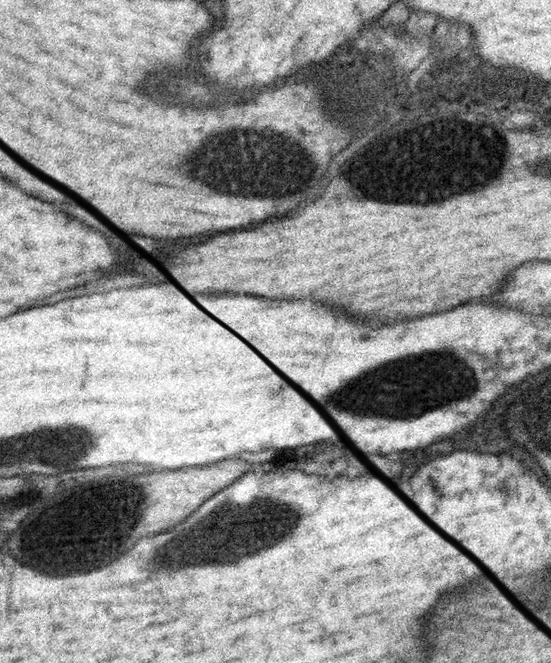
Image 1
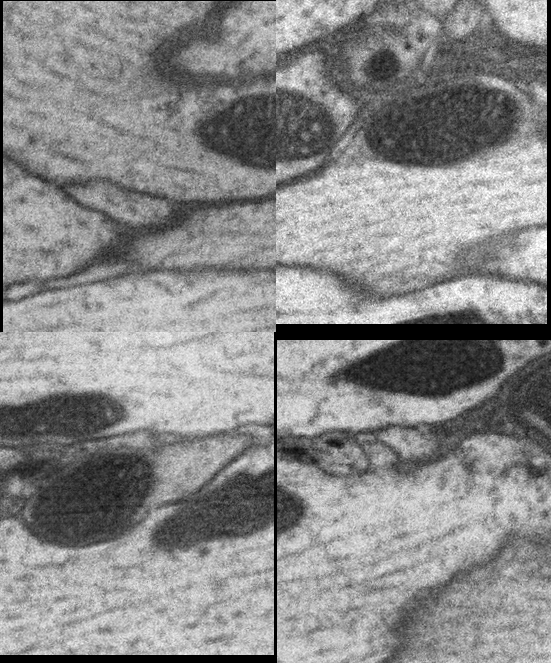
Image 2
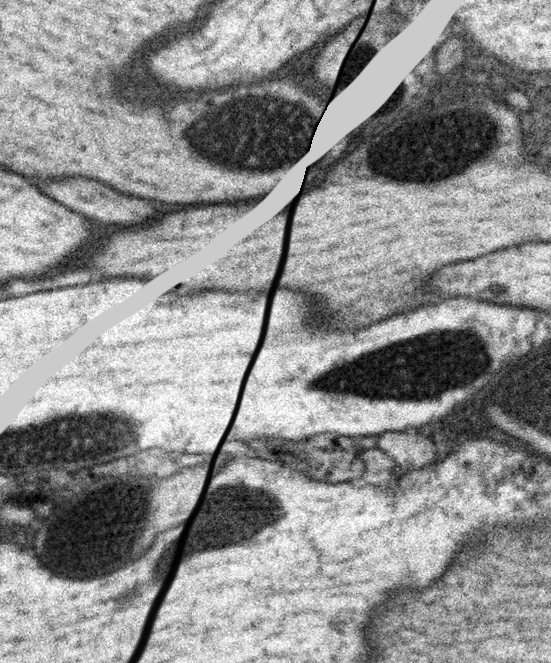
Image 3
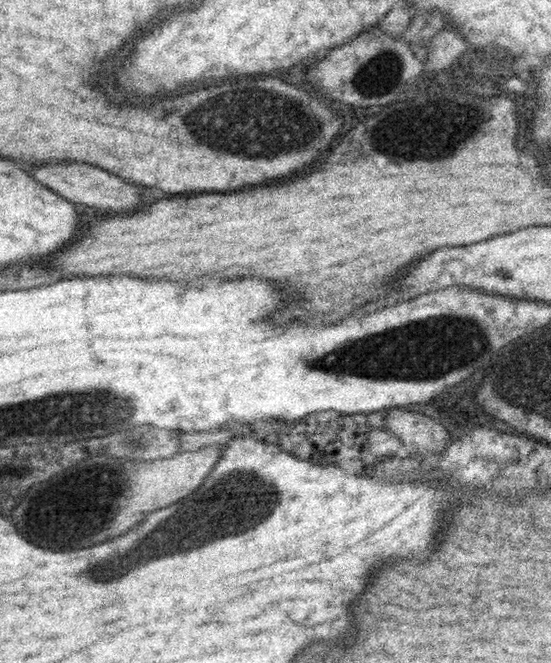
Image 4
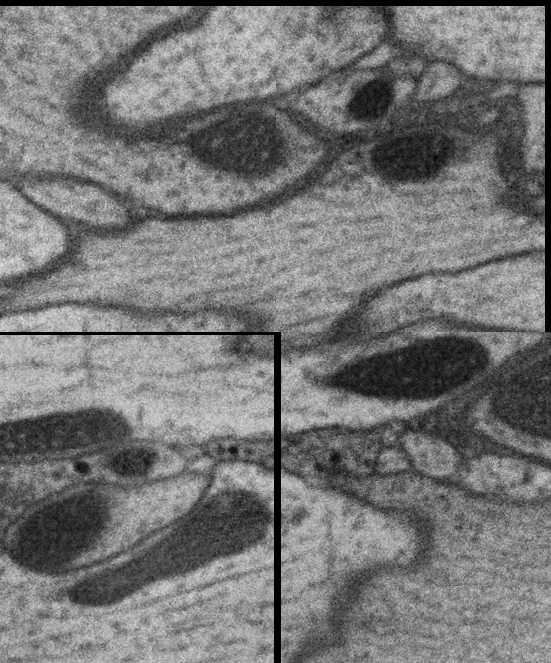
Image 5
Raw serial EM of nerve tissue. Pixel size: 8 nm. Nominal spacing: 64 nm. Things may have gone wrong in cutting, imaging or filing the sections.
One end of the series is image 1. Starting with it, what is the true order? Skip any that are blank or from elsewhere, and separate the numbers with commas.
1, 2, 3, 4, 5

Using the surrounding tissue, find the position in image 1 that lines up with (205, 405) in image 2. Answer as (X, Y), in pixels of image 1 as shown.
(188, 436)

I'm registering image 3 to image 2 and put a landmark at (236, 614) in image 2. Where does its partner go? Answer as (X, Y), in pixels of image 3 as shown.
(221, 626)

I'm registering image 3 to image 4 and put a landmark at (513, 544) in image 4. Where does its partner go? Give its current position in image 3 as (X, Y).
(513, 564)

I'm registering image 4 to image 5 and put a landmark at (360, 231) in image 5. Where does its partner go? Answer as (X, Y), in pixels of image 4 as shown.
(365, 208)

